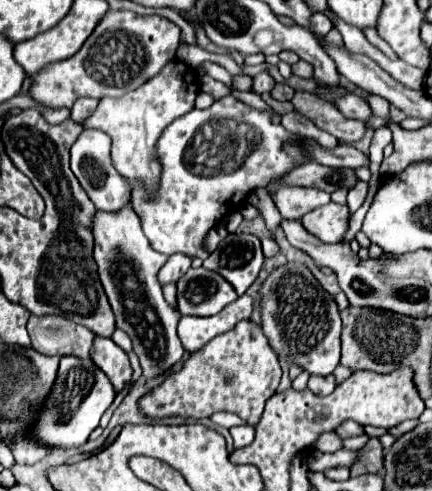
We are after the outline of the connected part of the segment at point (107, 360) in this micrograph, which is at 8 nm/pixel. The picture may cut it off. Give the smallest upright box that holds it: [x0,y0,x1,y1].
[91,338,133,392]

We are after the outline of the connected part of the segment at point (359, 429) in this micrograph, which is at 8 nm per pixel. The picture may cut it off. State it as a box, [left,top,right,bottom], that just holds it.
[335,420,363,438]

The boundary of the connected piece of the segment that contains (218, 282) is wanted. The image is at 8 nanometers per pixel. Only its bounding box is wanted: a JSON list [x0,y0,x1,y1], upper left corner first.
[177,268,237,316]

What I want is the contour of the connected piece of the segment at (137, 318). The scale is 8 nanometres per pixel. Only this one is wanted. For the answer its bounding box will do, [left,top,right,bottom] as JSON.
[91,204,183,378]

